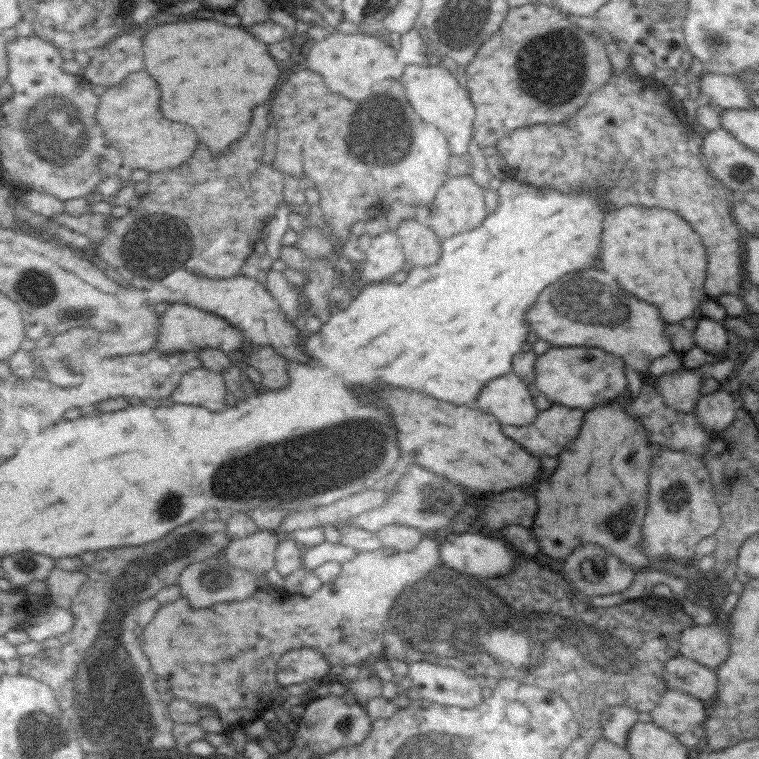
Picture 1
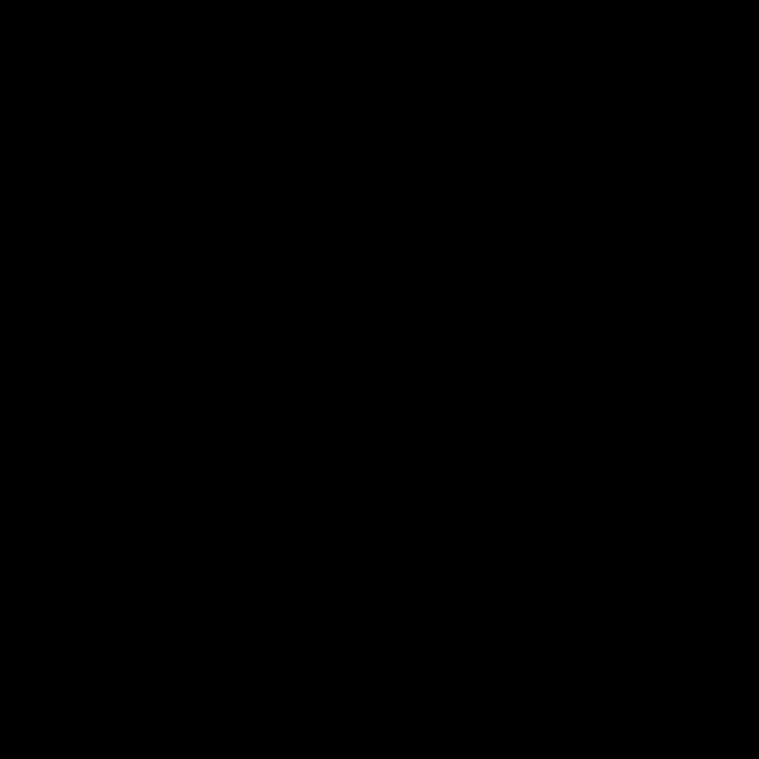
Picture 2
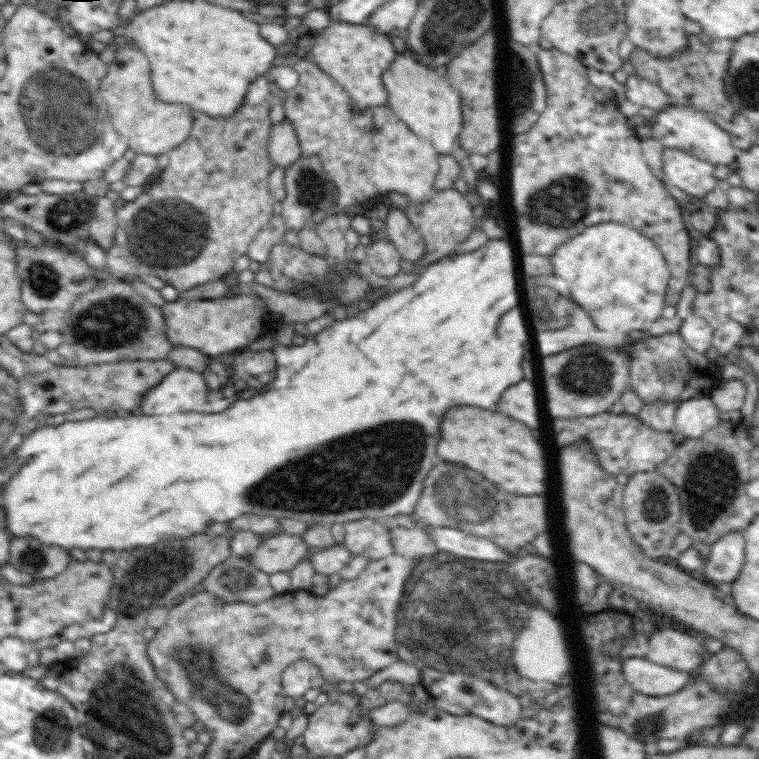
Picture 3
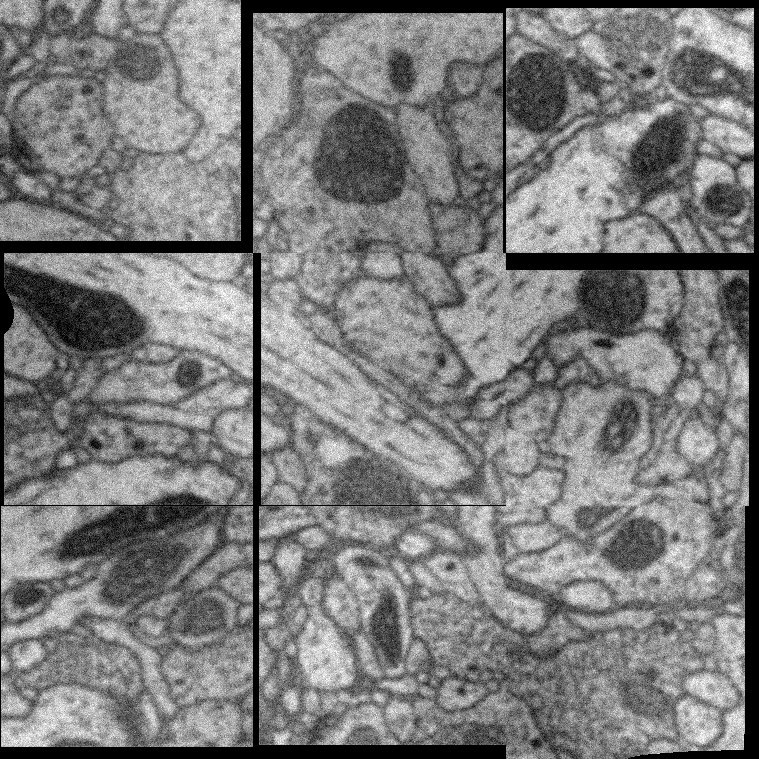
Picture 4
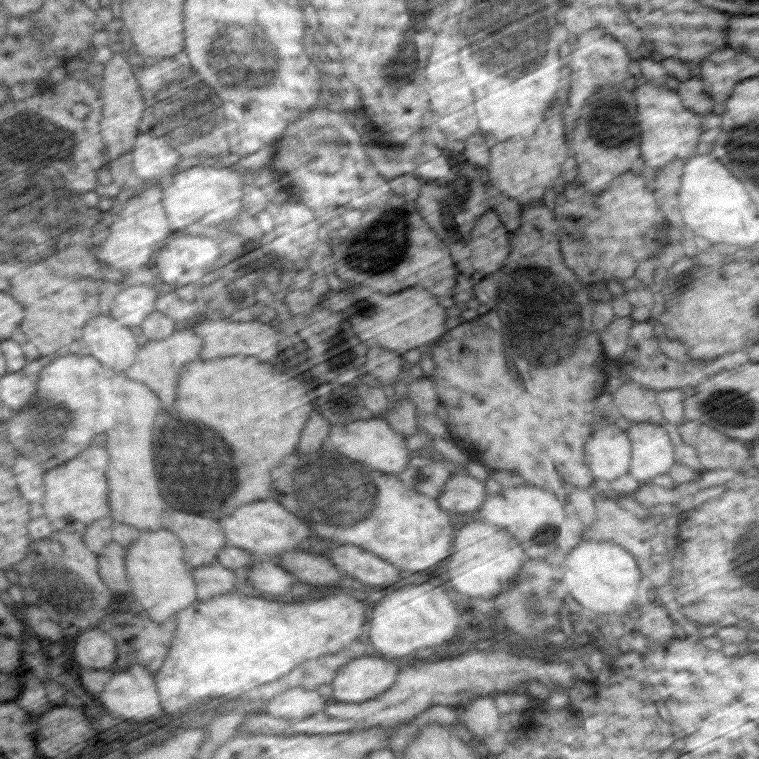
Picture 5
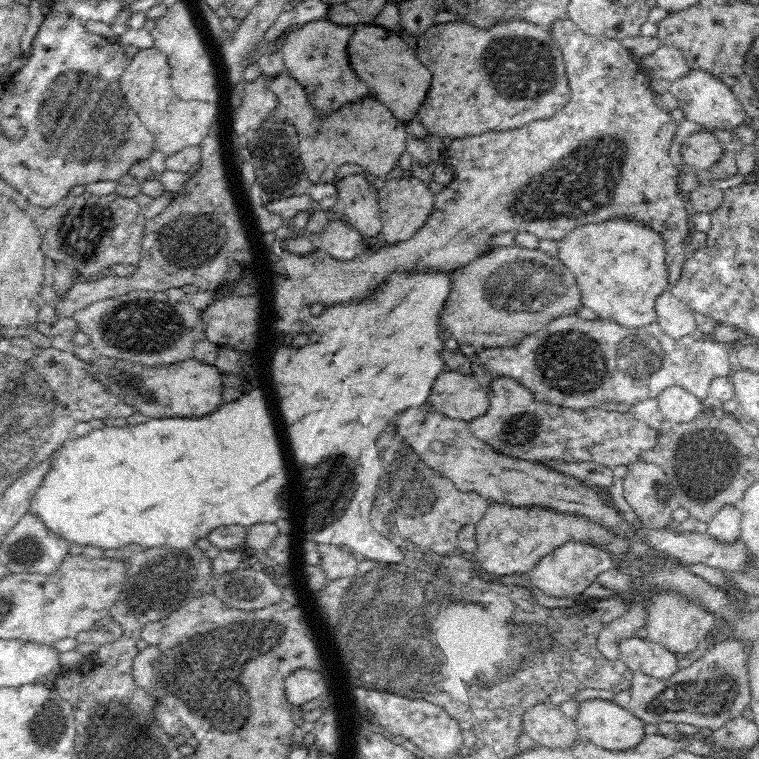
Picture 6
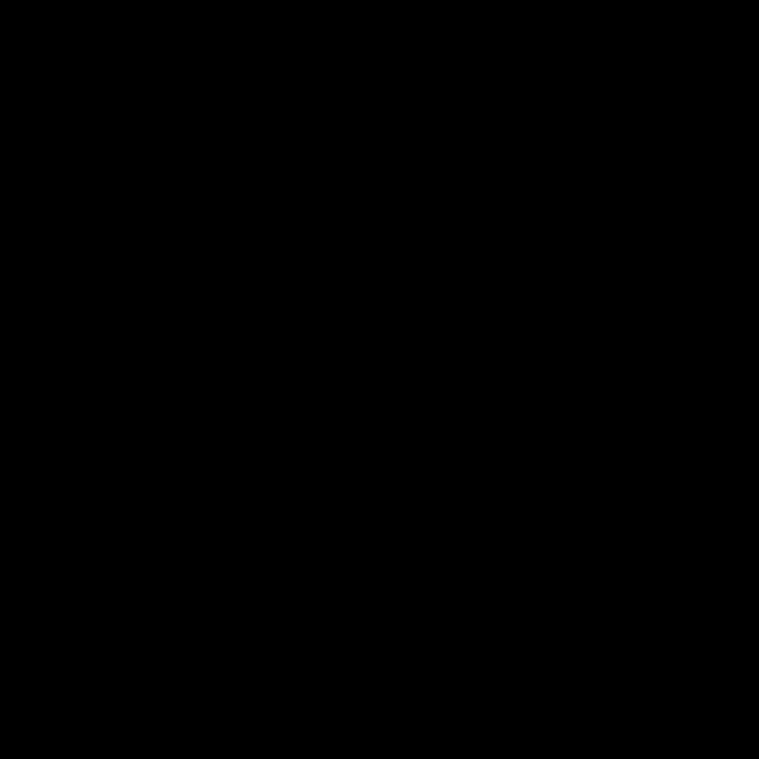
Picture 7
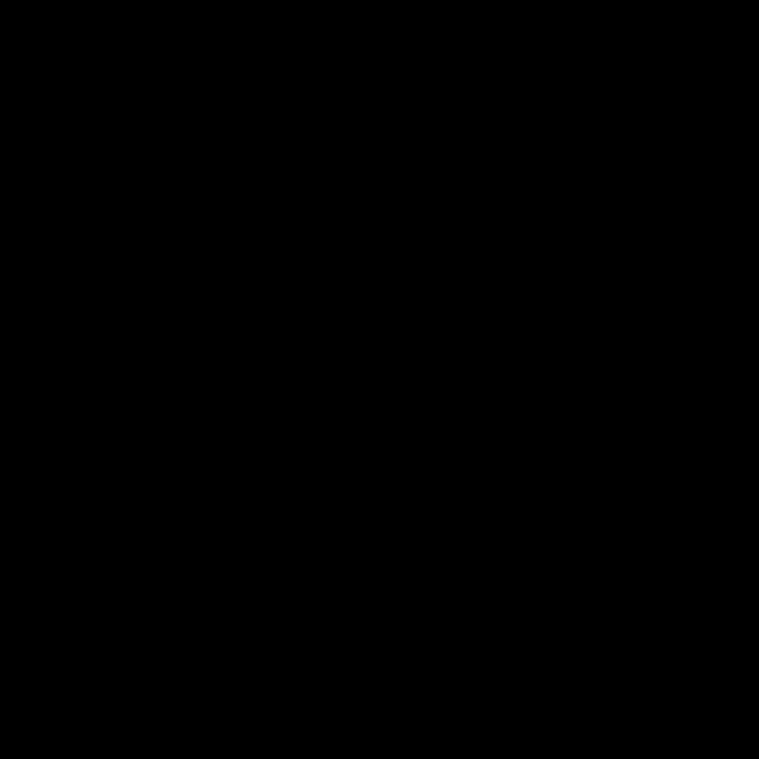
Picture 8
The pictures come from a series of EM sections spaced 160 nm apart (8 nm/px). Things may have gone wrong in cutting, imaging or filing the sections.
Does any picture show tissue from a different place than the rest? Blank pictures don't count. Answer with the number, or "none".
5

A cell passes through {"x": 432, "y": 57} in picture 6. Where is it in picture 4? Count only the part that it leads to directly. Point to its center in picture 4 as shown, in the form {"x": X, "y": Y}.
{"x": 527, "y": 93}

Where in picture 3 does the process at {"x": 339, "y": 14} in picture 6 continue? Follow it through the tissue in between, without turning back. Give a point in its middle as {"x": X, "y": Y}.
{"x": 396, "y": 14}

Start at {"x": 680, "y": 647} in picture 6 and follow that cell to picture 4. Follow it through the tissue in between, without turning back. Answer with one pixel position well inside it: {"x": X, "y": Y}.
{"x": 715, "y": 688}

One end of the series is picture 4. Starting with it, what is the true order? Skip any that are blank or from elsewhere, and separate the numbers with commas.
4, 1, 3, 6

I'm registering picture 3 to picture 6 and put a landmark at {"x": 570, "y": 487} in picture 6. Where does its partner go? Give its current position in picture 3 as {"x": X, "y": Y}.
{"x": 572, "y": 497}

